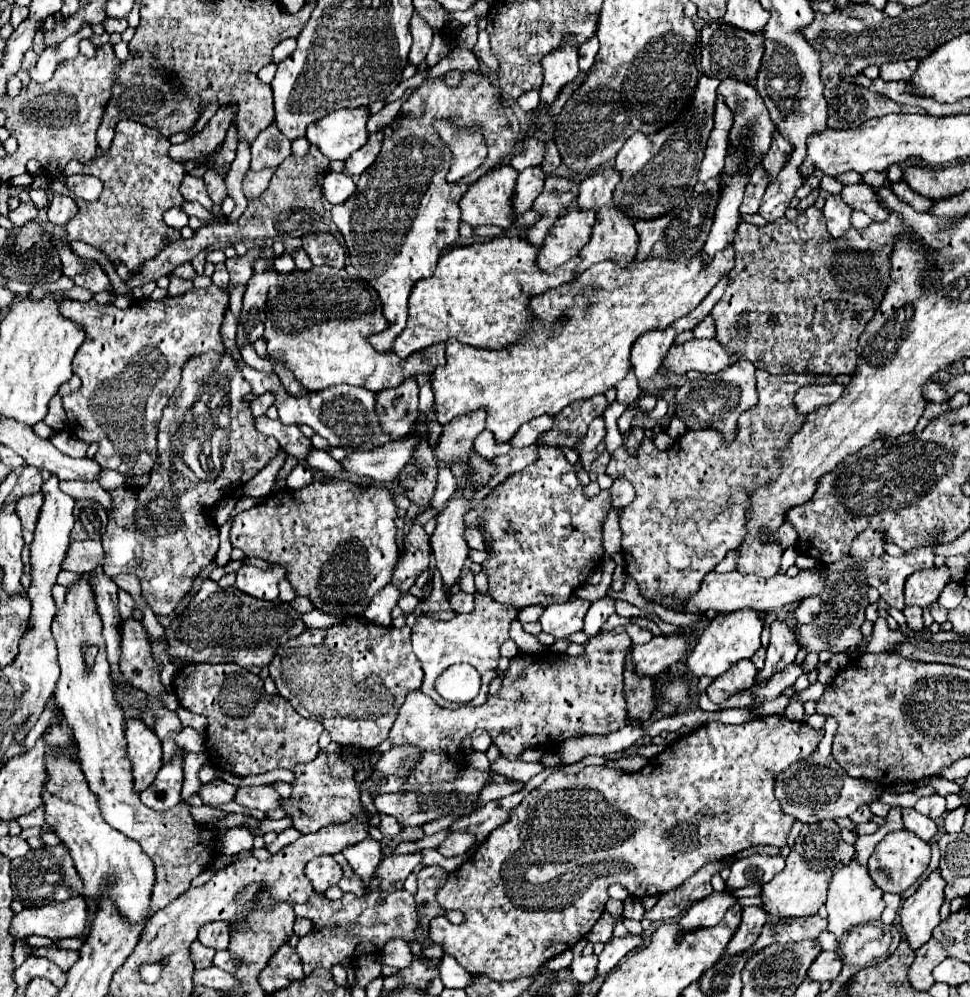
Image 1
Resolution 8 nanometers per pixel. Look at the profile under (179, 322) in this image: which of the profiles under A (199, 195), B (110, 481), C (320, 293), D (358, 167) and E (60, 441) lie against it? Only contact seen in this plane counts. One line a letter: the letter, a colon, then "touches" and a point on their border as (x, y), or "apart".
A: apart
B: touches (124, 473)
C: apart
D: apart
E: touches (76, 436)

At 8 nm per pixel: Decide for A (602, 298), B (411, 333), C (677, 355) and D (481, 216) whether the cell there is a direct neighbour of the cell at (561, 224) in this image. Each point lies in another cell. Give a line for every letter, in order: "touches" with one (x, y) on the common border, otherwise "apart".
A: apart
B: touches (539, 266)
C: apart
D: apart

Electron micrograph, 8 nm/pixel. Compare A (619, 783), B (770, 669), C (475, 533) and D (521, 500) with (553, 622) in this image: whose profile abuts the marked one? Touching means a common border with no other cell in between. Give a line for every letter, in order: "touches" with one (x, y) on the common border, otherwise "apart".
A: apart
B: apart
C: apart
D: touches (559, 602)

